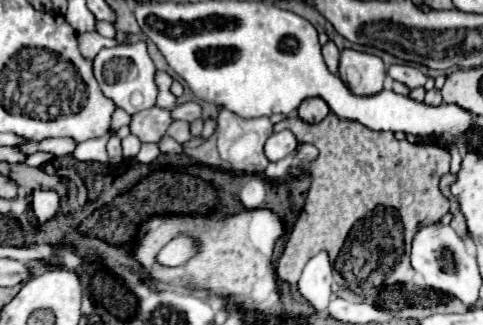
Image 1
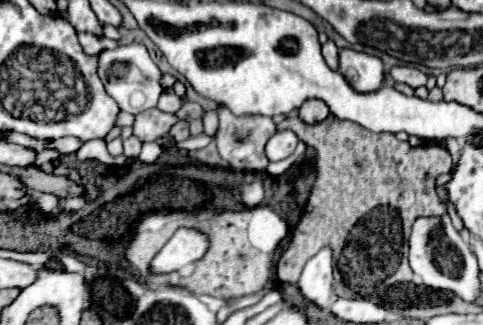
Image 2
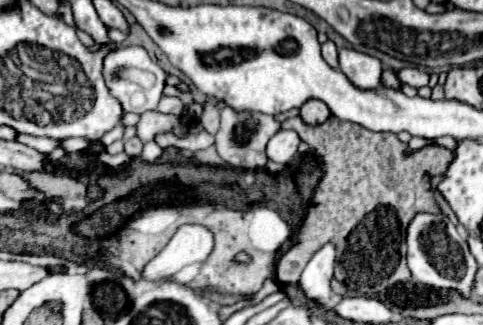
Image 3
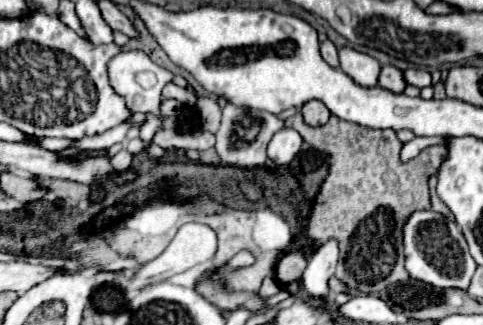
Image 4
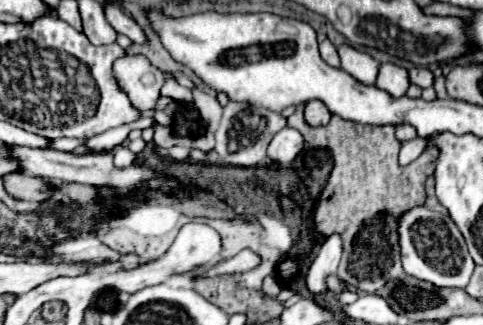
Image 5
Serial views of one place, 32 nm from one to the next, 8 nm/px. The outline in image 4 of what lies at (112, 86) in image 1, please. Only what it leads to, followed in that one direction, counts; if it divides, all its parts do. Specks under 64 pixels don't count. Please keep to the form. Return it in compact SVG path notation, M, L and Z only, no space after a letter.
M120 50L116 56L108 60L108 82L118 96L126 100L126 108L130 112L158 112L162 100L162 88L172 80L172 74L158 64L154 64L146 52L142 50Z

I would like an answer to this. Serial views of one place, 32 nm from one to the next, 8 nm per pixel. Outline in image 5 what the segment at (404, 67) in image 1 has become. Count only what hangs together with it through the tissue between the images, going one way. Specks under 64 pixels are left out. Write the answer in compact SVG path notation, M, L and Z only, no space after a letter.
M410 68L408 78L410 78L412 84L416 84L420 88L428 88L428 86L434 84L434 76L428 68Z

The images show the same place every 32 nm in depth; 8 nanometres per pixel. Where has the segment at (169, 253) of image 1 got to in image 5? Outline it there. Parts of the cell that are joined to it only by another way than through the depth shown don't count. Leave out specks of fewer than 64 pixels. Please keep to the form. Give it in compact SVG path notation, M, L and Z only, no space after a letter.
M190 222L190 224L180 228L176 240L172 242L172 246L160 258L156 258L152 262L146 262L146 264L142 264L134 270L118 270L118 272L106 272L104 270L104 276L106 276L108 288L114 288L118 292L136 292L136 290L142 290L146 286L160 284L174 274L184 274L184 272L188 272L196 266L212 264L212 262L216 262L218 254L220 254L220 236L216 236L216 230L212 230L206 224Z

